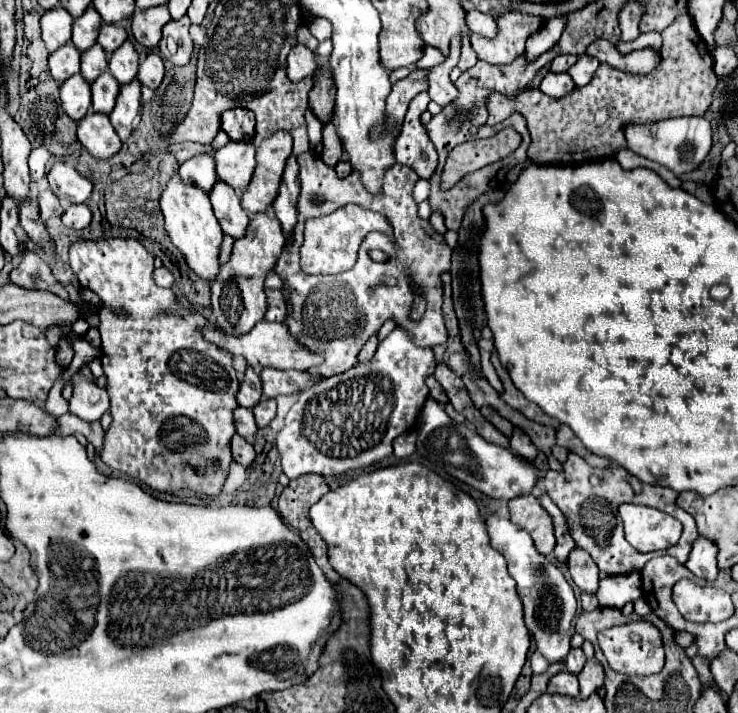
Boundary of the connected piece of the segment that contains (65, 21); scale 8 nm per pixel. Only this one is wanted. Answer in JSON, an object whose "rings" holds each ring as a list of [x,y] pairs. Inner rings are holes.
{"rings":[[[51,9],[41,17],[41,33],[49,53],[57,51],[71,39],[71,25],[73,17],[65,9]]]}

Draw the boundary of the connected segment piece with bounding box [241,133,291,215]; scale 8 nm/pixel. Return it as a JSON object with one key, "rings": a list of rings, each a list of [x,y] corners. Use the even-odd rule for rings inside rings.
{"rings":[[[275,133],[273,137],[259,143],[253,181],[249,183],[249,189],[245,189],[245,193],[241,195],[241,203],[249,215],[269,211],[279,193],[283,169],[289,157],[291,157],[289,133]]]}

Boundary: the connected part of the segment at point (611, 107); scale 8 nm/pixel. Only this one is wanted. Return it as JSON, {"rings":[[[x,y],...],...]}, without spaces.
{"rings":[[[681,15],[677,17],[675,23],[671,23],[663,31],[663,57],[655,67],[655,71],[647,75],[623,73],[607,63],[601,63],[591,83],[585,87],[573,89],[569,97],[551,99],[551,97],[545,97],[539,89],[525,89],[513,99],[507,99],[501,93],[489,93],[485,99],[485,105],[489,111],[489,125],[497,125],[499,121],[507,119],[513,111],[519,111],[527,119],[529,131],[533,133],[533,143],[529,147],[529,159],[533,163],[579,165],[595,159],[613,159],[619,149],[625,149],[627,141],[625,141],[623,129],[629,123],[655,123],[661,119],[673,119],[673,117],[685,117],[685,115],[705,115],[705,111],[713,101],[715,87],[717,87],[717,77],[713,73],[713,55],[707,43],[697,33],[693,19],[689,15]]]}

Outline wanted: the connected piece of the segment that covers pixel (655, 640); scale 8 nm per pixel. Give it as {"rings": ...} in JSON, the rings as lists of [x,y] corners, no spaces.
{"rings":[[[637,621],[637,623],[627,623],[627,625],[621,625],[621,627],[603,629],[599,633],[599,647],[605,653],[605,657],[609,661],[609,667],[613,671],[617,671],[617,673],[653,675],[653,673],[659,673],[663,669],[663,665],[665,665],[661,635],[647,621]]]}

